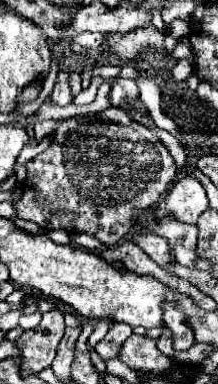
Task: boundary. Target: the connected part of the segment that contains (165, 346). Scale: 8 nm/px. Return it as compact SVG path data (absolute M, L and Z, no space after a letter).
M164 329L164 333L162 333L162 335L160 335L160 339L158 339L158 349L160 349L164 355L168 355L168 357L172 357L172 355L174 355L172 341L174 341L174 339L170 339L170 331L168 331L168 329Z

